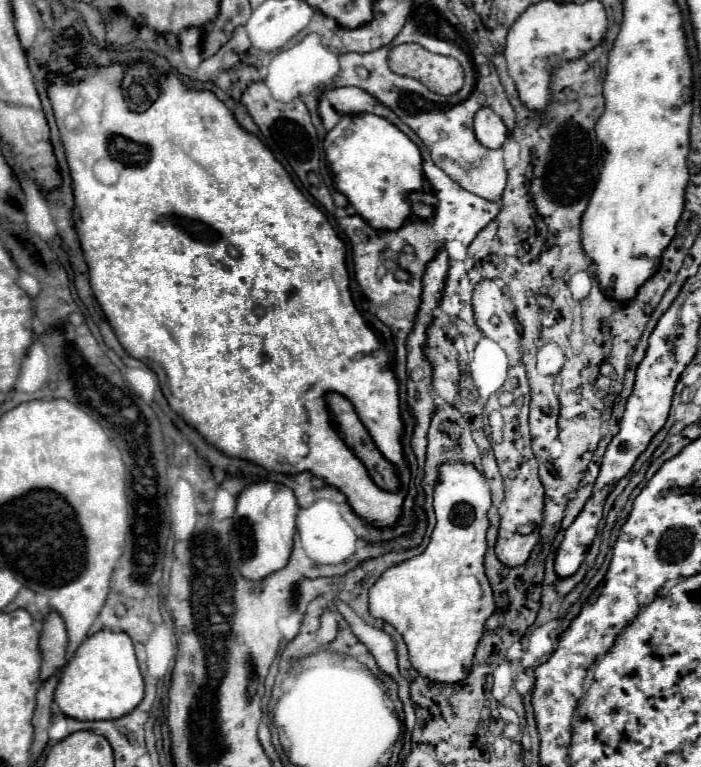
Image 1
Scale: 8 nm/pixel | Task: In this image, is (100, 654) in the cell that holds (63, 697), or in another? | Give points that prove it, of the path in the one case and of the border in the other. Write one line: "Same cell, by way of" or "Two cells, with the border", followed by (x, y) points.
Same cell, by way of (95, 667)

